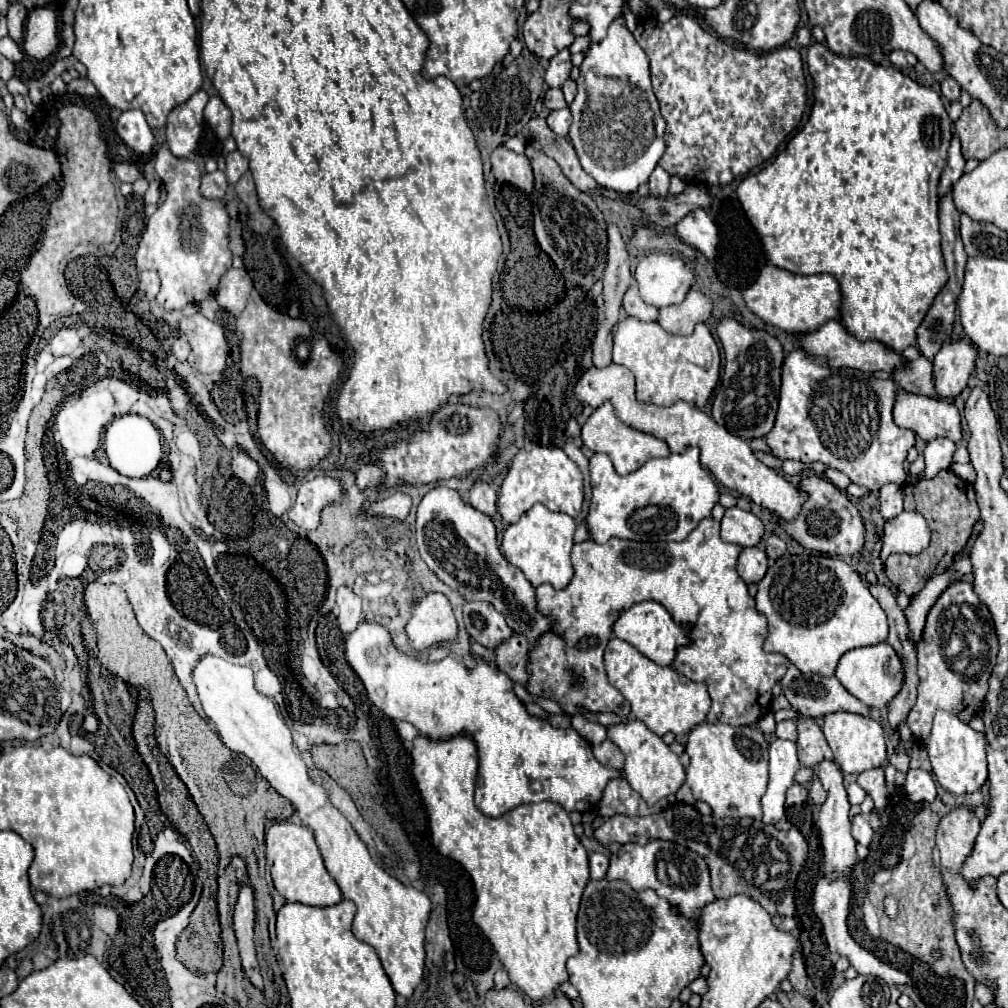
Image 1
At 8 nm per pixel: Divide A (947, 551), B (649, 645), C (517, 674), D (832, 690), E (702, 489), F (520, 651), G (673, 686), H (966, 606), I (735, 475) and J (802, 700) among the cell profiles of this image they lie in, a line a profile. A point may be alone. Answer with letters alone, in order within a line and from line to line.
A
B
C F
D J
E
G
H
I

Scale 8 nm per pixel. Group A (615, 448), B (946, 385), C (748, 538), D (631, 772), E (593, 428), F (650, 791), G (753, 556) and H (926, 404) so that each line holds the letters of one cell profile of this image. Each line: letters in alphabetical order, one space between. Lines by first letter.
A E
B
C
D F
G
H

